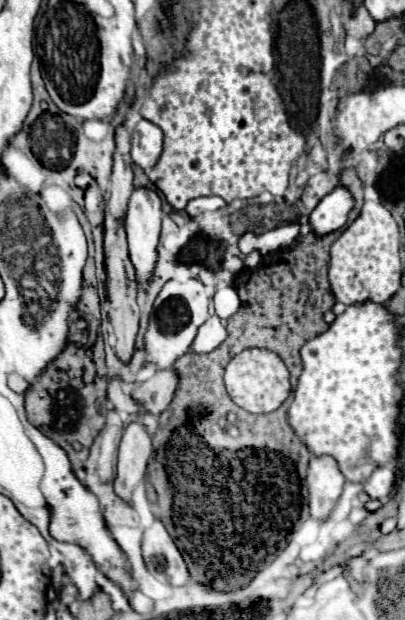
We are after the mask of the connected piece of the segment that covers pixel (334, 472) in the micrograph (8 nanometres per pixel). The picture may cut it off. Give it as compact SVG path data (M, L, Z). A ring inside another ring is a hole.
M311 456L307 470L309 488L309 508L311 516L323 520L329 516L343 492L345 476L333 456Z

